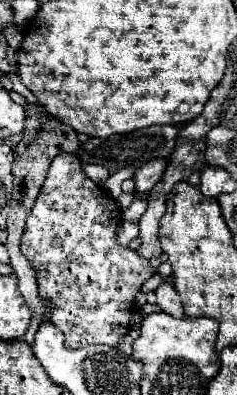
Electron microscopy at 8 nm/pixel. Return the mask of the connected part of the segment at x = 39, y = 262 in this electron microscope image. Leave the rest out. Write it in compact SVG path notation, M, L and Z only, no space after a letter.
M61 154L53 160L53 164L49 166L49 172L47 172L47 178L45 178L45 184L35 200L35 206L31 210L31 214L27 216L27 226L25 226L25 232L23 232L23 238L21 238L21 252L23 256L33 264L35 272L37 272L37 284L39 284L39 296L43 296L45 302L49 302L53 308L51 308L51 322L65 334L65 346L67 348L85 348L89 344L107 344L107 346L117 346L119 340L129 332L129 322L131 322L131 314L135 312L135 294L141 290L141 286L153 276L157 274L157 270L141 256L135 254L135 250L131 248L125 248L117 242L117 226L121 222L121 210L117 206L117 202L109 196L107 190L103 190L103 186L91 182L85 172L81 170L81 162L75 154Z

